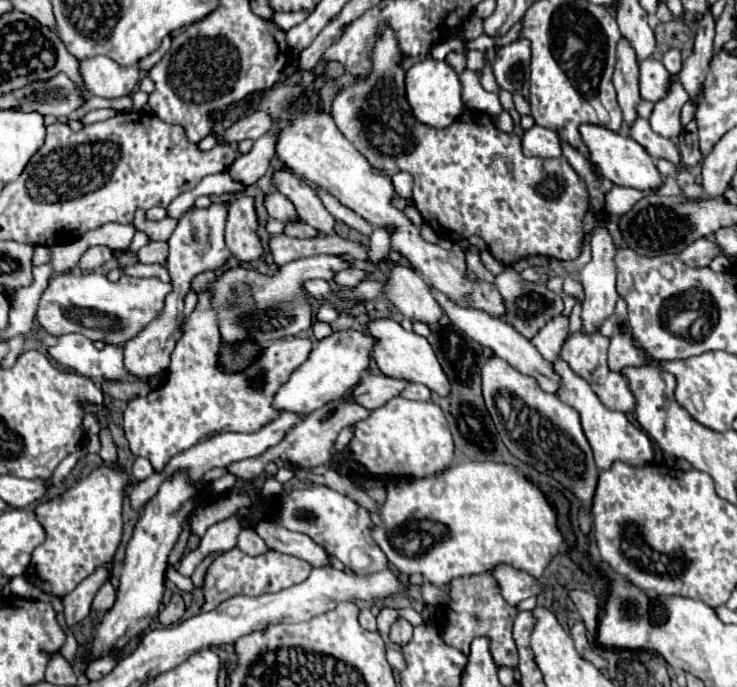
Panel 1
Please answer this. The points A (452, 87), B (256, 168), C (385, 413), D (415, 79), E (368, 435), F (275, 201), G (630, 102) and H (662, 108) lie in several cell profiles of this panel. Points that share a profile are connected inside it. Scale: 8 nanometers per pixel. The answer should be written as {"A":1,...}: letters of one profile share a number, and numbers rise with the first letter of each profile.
{"A":1,"B":2,"C":3,"D":1,"E":3,"F":4,"G":5,"H":6}

